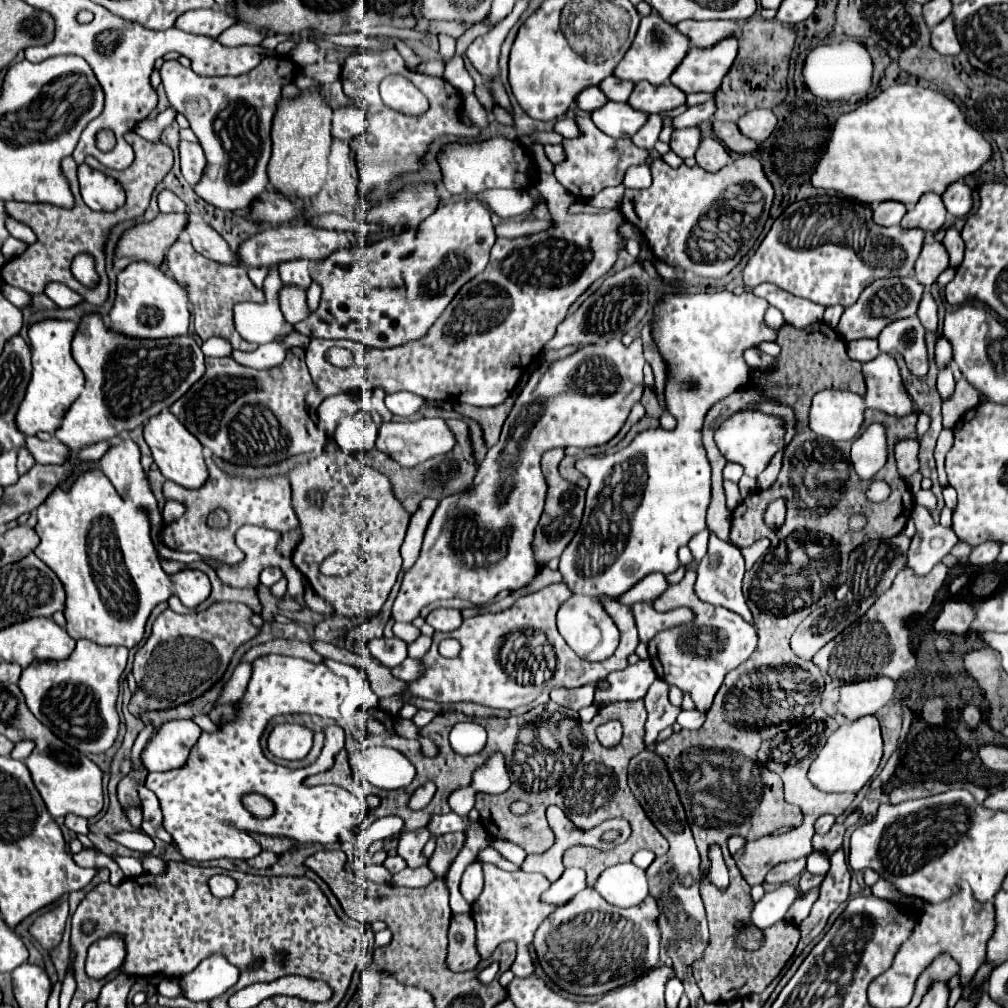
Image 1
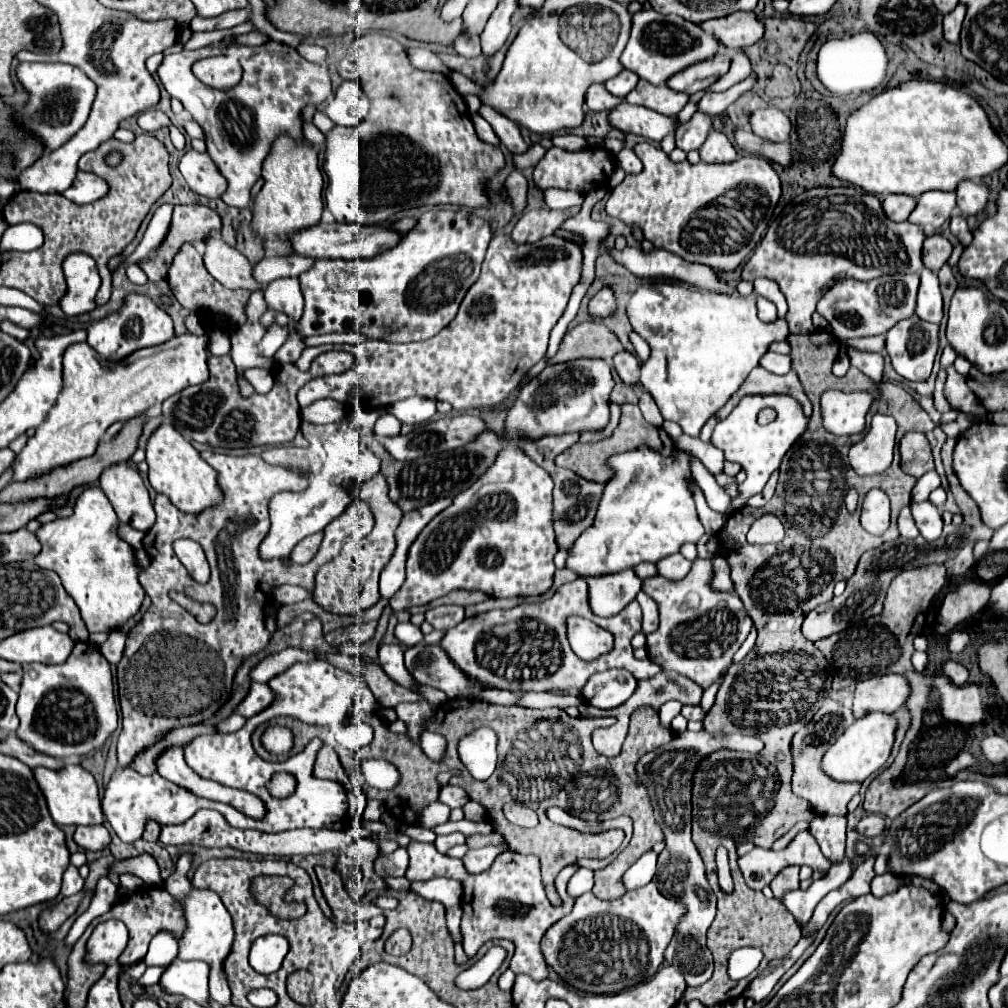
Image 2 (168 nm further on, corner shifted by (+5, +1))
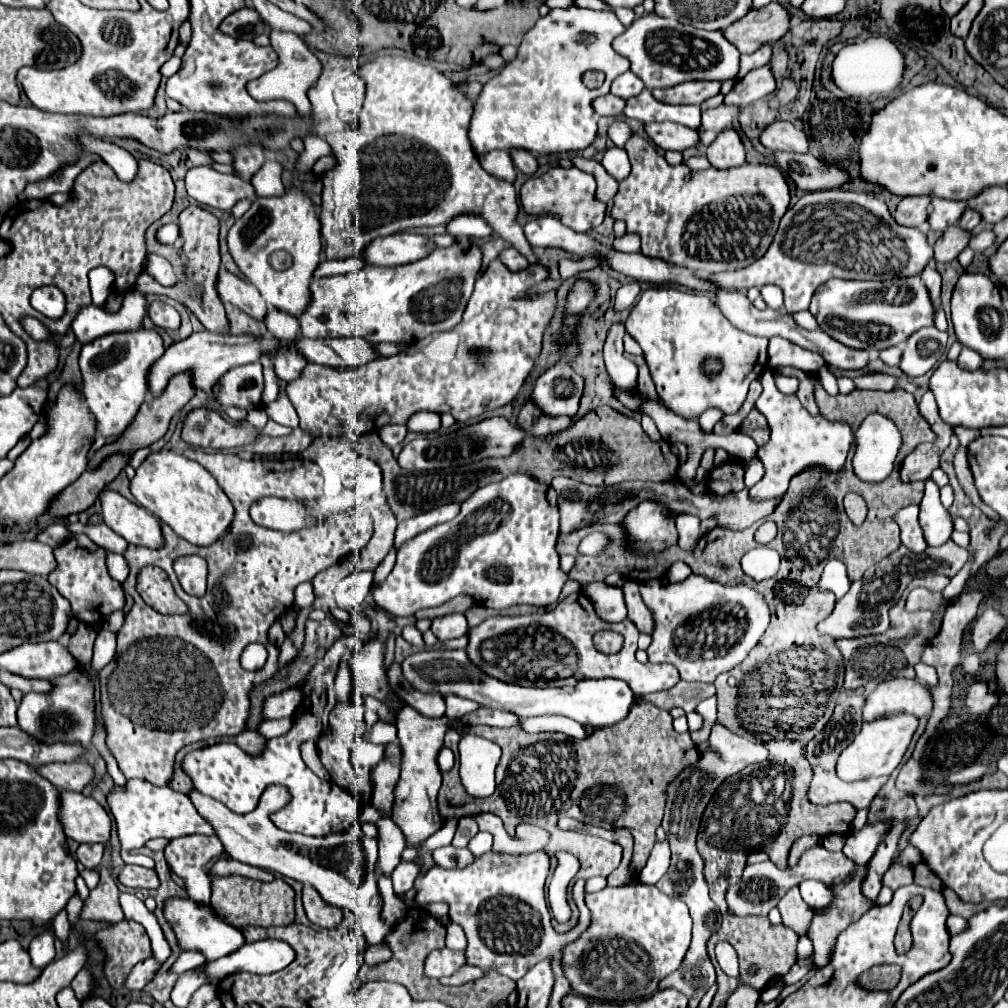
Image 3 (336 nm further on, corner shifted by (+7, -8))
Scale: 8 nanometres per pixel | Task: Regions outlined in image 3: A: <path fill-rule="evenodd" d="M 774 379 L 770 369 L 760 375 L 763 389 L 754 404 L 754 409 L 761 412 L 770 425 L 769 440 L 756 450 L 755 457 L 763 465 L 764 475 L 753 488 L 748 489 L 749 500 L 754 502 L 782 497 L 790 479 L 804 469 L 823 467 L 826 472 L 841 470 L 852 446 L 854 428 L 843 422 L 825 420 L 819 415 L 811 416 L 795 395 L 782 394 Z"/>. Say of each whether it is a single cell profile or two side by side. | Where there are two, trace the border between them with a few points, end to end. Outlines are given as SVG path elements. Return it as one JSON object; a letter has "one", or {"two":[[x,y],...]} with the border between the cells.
{"A":"one"}

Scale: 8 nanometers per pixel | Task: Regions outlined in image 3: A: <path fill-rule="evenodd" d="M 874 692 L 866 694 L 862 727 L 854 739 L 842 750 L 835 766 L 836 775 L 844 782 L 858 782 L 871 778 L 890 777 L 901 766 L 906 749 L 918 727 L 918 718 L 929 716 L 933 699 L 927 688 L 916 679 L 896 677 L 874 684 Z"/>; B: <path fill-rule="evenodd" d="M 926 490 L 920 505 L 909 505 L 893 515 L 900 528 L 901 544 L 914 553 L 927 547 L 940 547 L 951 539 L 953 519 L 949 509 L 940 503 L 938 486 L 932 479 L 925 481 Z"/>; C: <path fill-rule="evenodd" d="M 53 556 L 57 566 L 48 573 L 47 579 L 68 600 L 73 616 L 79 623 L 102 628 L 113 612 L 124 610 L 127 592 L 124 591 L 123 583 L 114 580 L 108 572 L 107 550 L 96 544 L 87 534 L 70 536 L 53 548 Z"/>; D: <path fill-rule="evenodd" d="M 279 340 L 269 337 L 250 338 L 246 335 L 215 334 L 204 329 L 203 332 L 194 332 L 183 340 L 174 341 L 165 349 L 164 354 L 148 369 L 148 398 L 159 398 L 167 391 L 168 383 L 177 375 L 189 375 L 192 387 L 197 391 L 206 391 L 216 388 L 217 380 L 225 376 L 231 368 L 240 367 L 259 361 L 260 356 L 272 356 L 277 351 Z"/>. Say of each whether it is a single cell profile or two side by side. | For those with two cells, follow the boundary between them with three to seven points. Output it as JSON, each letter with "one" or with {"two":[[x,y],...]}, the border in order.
{"A":{"two":[[917,719],[907,713],[898,713],[877,717],[863,723]]},"B":{"two":[[919,505],[918,525],[927,546]]},"C":"one","D":"one"}

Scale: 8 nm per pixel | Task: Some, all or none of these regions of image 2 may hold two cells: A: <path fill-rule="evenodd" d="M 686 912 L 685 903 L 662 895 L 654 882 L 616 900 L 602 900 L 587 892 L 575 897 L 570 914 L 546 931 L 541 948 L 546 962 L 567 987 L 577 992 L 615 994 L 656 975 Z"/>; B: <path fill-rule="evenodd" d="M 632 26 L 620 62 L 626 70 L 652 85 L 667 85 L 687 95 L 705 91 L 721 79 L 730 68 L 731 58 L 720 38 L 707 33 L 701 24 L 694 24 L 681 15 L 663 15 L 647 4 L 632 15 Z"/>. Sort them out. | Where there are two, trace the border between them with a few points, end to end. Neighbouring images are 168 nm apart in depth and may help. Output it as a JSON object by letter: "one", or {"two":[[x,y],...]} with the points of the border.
{"A":"one","B":{"two":[[725,52],[690,64],[676,72],[665,84]]}}

